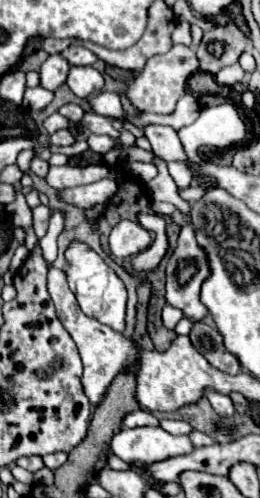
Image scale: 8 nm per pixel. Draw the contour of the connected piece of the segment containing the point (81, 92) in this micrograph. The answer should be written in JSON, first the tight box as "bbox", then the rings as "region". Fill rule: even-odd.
{"bbox":[66,65,104,99],"region":[[[72,65],[66,77],[68,87],[82,99],[88,99],[92,93],[100,93],[104,77],[94,67],[76,67]]]}

